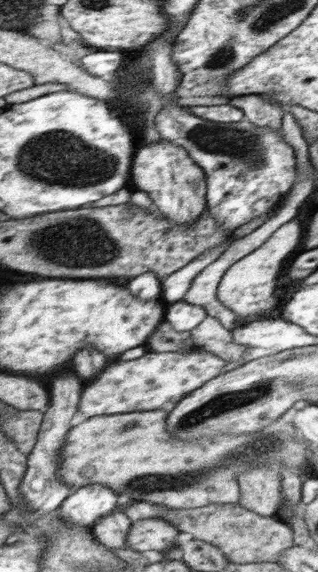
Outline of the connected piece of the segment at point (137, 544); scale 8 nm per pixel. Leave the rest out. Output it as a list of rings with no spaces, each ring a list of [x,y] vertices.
[[[150,518],[138,520],[131,524],[126,537],[128,549],[136,552],[158,550],[161,553],[177,546],[177,537],[180,530],[176,525],[164,518]]]

